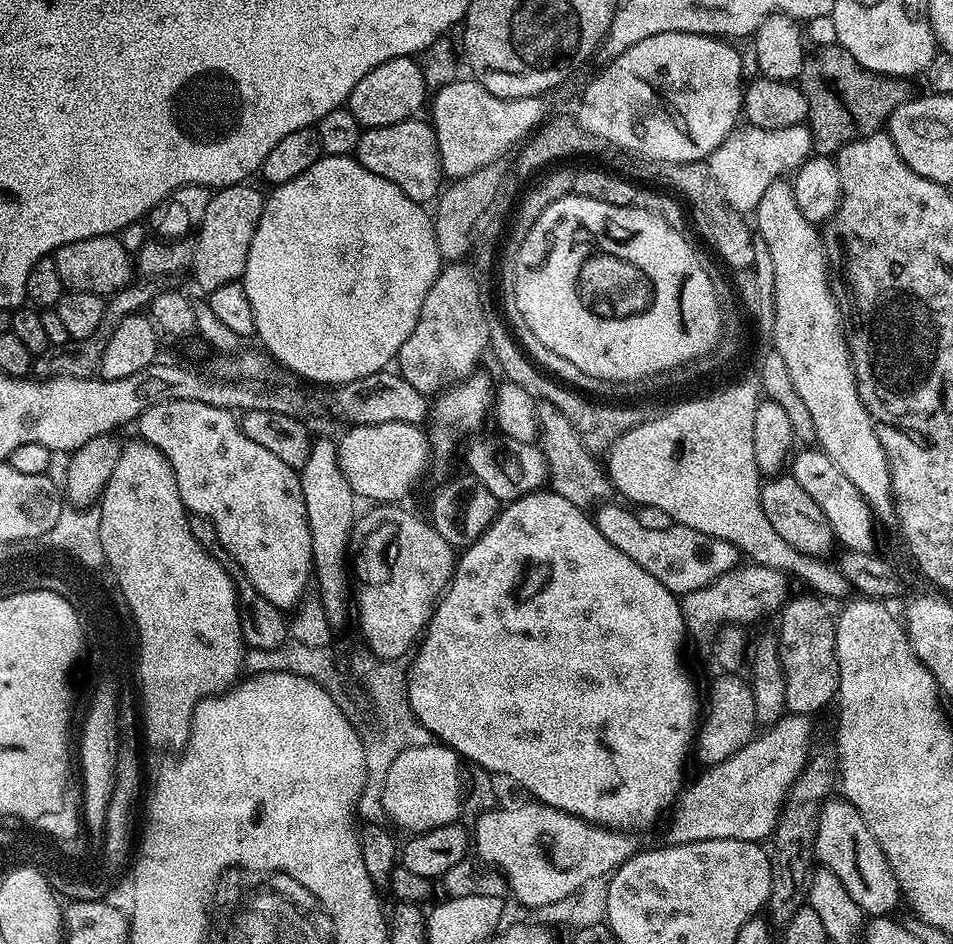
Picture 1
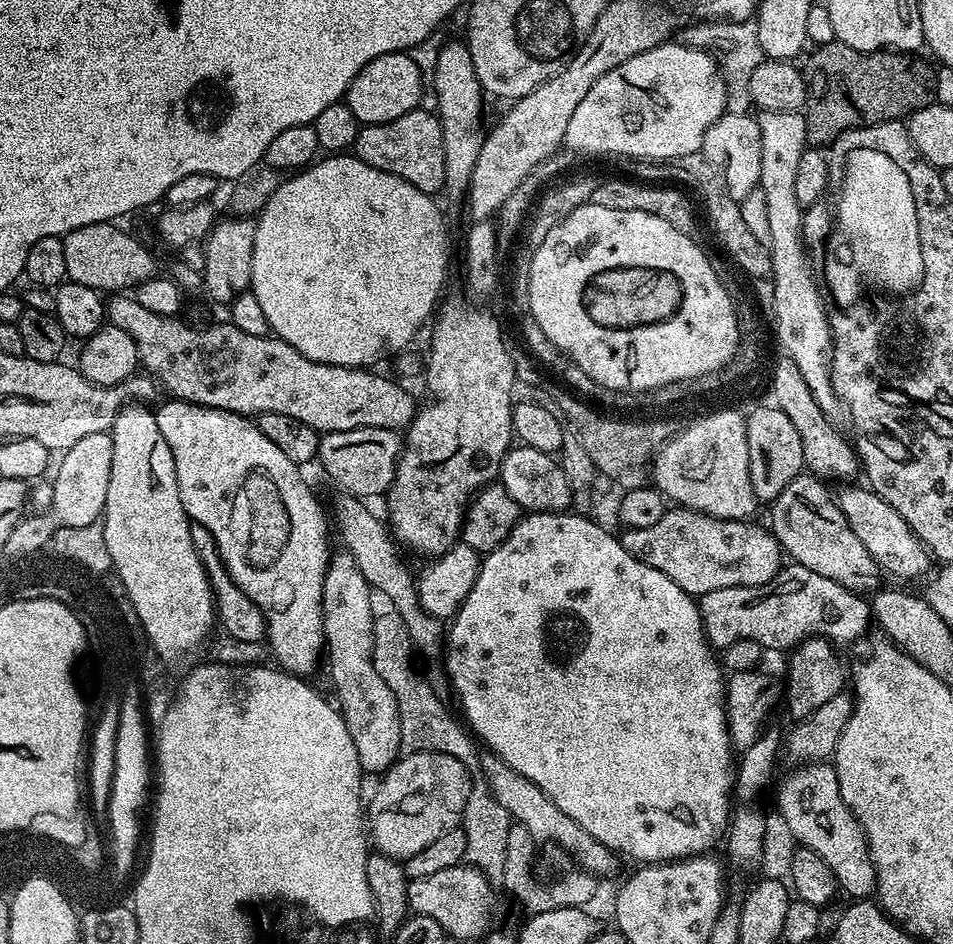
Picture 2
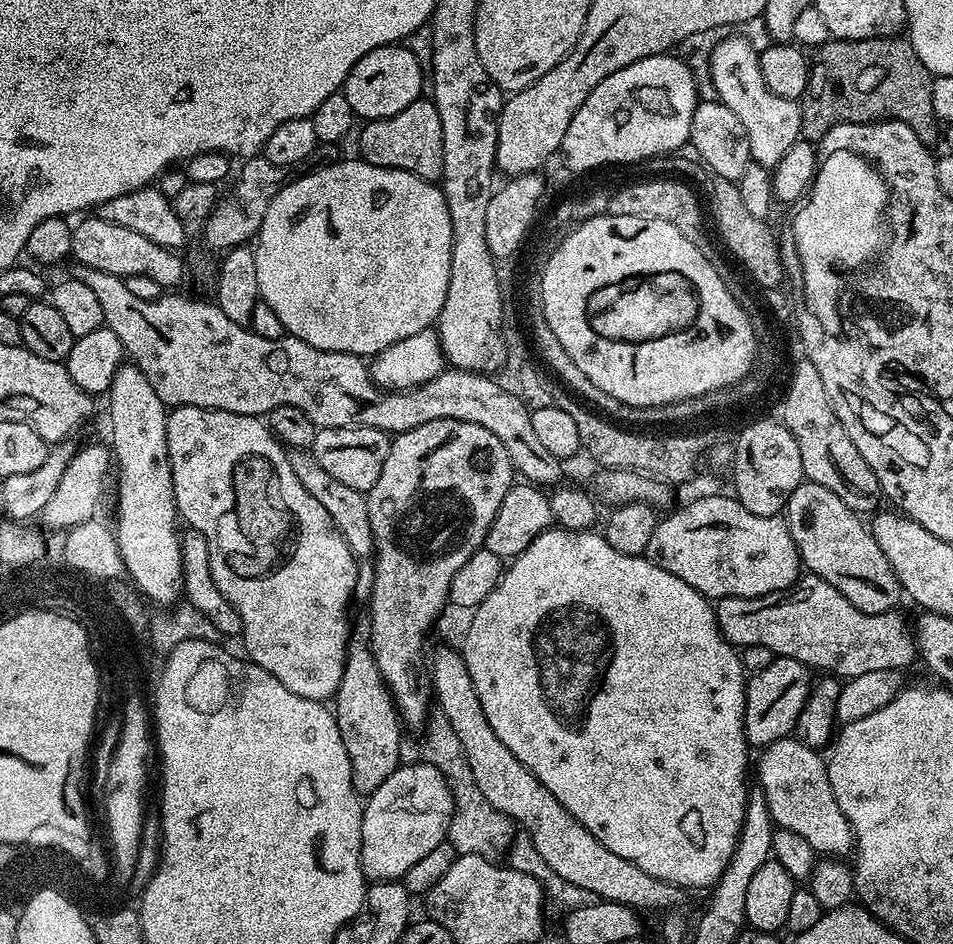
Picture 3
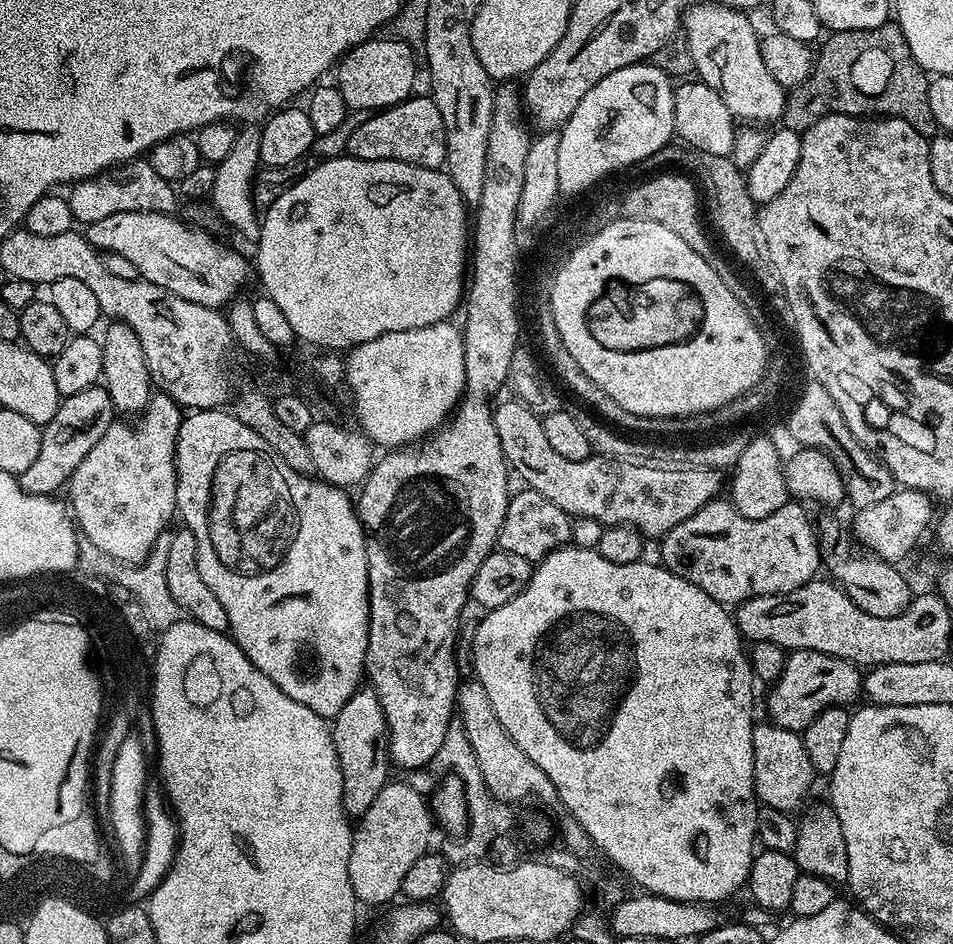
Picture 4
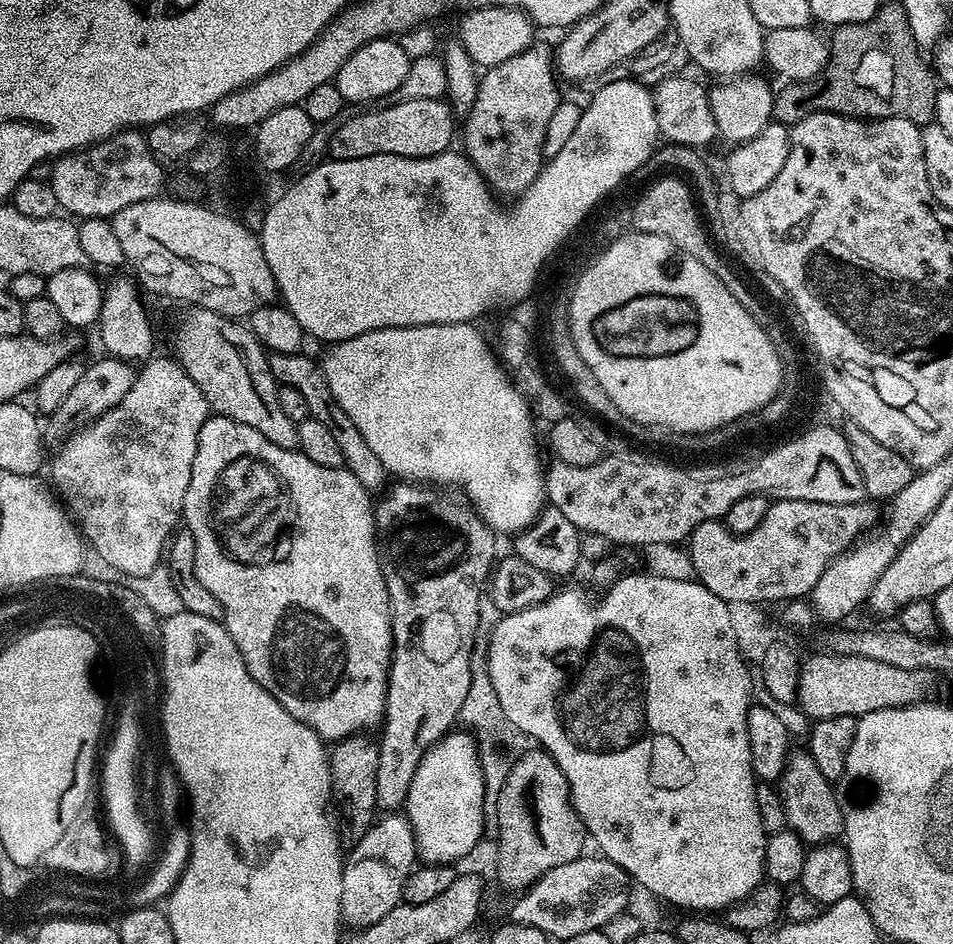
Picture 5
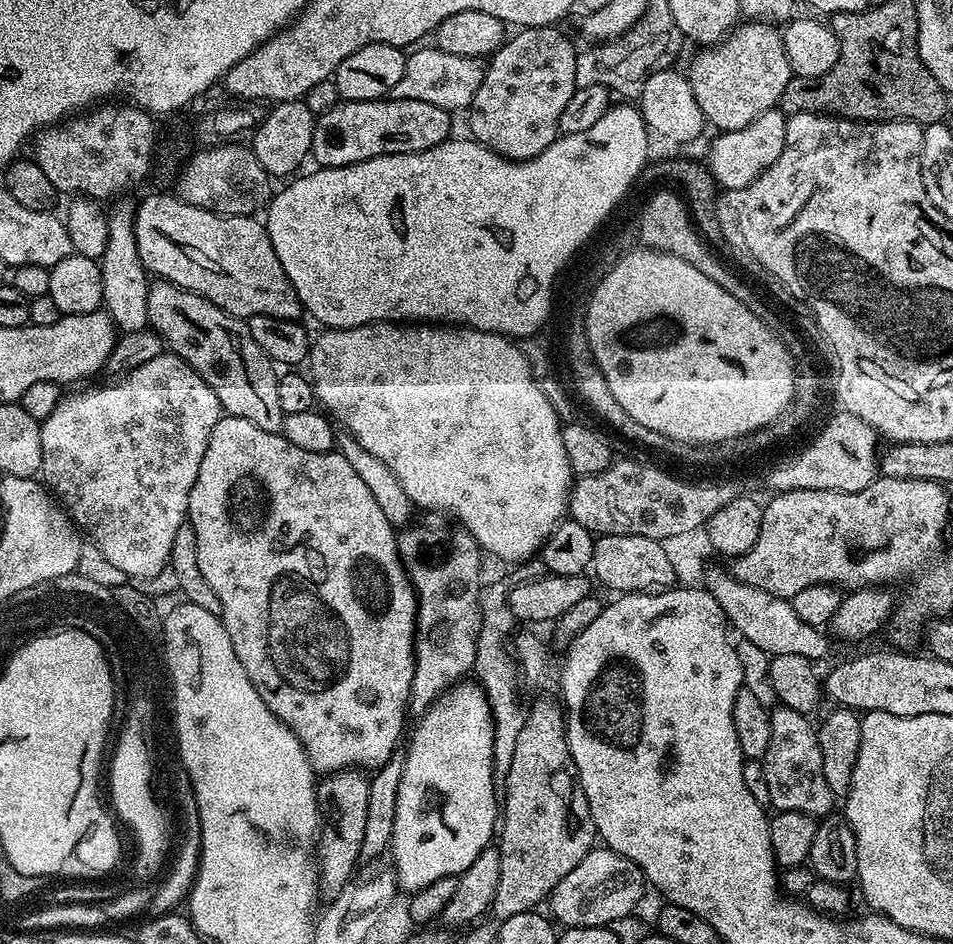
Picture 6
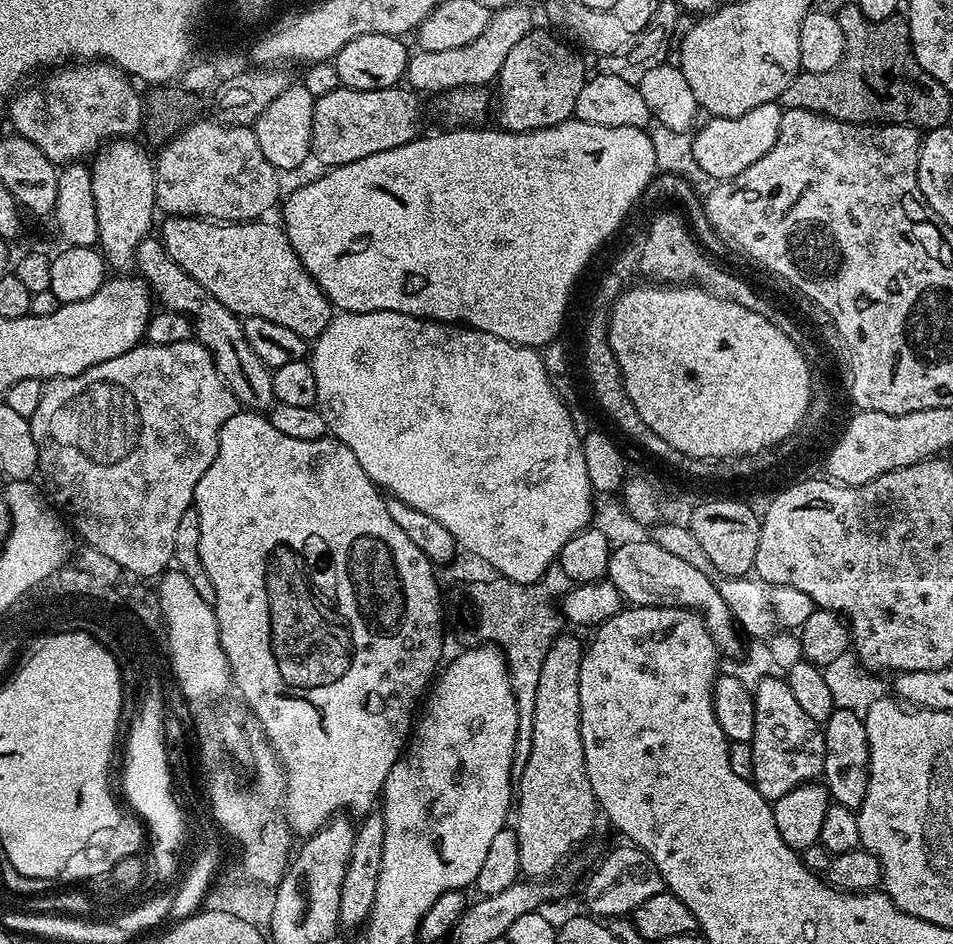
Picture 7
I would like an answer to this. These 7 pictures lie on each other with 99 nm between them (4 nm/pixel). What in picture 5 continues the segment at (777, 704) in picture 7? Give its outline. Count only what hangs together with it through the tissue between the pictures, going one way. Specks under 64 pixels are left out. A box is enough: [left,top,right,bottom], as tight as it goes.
[778,751,844,846]

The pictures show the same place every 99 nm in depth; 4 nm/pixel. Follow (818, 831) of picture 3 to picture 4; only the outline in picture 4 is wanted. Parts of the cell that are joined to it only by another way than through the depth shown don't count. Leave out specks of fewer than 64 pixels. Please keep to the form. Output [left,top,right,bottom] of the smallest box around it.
[752,722,818,814]

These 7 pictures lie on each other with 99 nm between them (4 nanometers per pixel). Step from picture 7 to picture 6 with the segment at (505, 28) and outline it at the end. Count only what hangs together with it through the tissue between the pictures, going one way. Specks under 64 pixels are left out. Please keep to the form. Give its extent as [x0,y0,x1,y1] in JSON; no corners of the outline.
[390,46,485,114]

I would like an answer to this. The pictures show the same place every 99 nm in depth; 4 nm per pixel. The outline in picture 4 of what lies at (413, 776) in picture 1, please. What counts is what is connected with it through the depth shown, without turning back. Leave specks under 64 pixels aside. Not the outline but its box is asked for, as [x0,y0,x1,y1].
[348,784,434,904]

